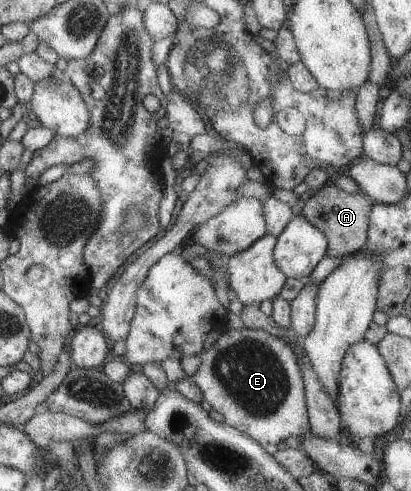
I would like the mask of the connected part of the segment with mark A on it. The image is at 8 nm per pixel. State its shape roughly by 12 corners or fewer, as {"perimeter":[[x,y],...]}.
{"perimeter":[[325,183],[300,213],[326,237],[326,256],[366,244],[373,201]]}

